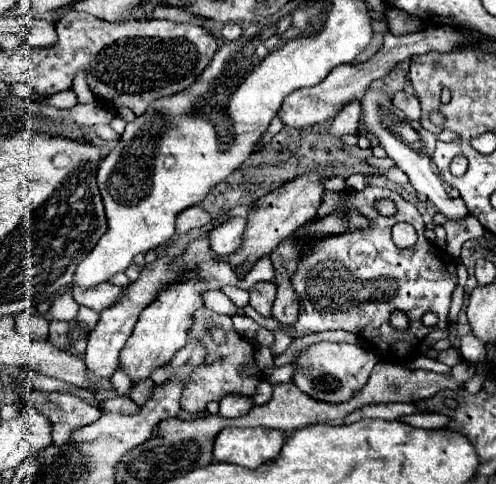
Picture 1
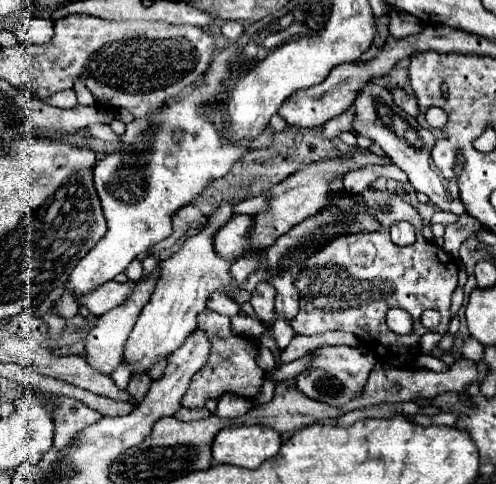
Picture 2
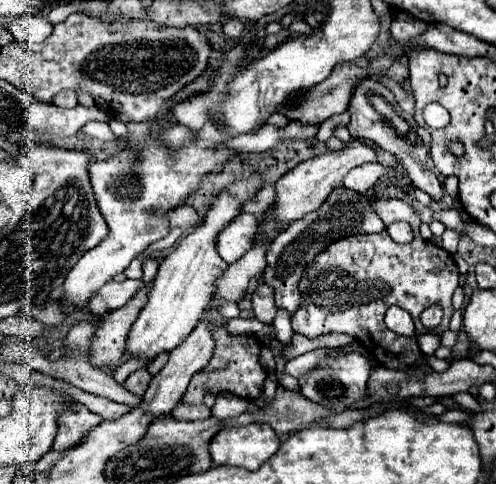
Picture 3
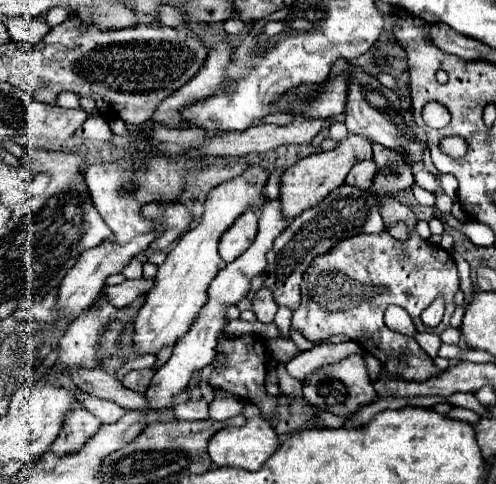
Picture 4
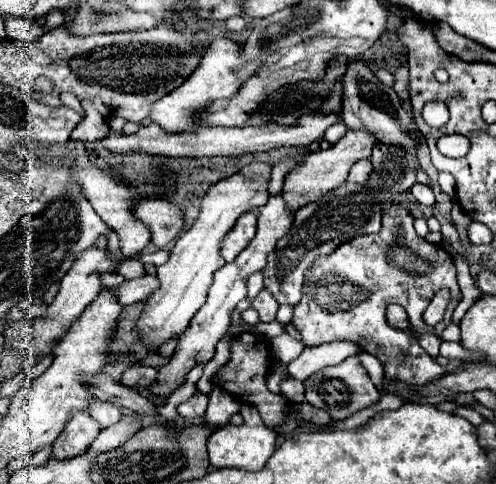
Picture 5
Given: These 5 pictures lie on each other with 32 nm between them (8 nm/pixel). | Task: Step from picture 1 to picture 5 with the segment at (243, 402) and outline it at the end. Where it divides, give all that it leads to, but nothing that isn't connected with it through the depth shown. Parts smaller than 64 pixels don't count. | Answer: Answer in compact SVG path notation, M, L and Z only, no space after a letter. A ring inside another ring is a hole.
M214 386L212 394L210 394L210 402L208 402L206 414L204 414L204 422L212 424L212 426L222 426L238 410L240 410L240 402L232 394L222 390L220 386Z

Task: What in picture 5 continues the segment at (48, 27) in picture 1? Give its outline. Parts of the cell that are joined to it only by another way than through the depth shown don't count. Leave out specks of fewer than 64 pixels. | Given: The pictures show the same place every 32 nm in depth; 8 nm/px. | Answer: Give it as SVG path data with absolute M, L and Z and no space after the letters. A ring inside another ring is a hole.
M6 18L4 30L8 38L16 38L22 42L34 42L42 36L42 24L26 18Z

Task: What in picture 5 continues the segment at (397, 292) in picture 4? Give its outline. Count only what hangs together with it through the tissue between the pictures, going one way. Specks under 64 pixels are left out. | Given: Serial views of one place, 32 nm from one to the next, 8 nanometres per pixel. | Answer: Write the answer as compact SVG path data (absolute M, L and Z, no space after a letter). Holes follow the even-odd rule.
M404 210L402 214L398 216L384 216L384 222L382 222L382 230L376 232L376 234L366 234L366 236L356 236L344 244L340 244L340 248L336 248L336 252L332 252L330 256L320 256L316 258L316 262L312 264L312 268L306 272L306 280L304 280L304 288L302 288L302 300L294 306L294 326L296 330L300 332L302 340L306 346L320 346L320 344L326 344L326 342L352 342L356 344L360 350L380 358L382 366L384 366L384 374L386 374L386 380L388 382L404 382L408 386L424 386L428 382L434 382L434 380L440 380L444 374L446 374L446 368L440 366L418 342L418 334L434 334L434 336L442 336L444 328L450 324L452 320L452 312L454 308L458 306L460 302L460 288L458 288L458 282L456 282L456 268L454 268L454 262L450 258L450 254L440 248L438 244L430 244L426 242L424 238L420 238L416 232L414 232L414 226L412 226L412 218L410 214ZM400 236L400 242L402 244L408 244L416 254L428 258L432 264L434 264L434 270L432 274L426 274L426 276L412 276L408 272L400 272L396 266L388 264L386 260L386 248L394 242L394 238ZM440 288L450 288L452 292L452 298L450 298L450 304L448 304L448 310L444 314L444 318L436 324L436 326L430 326L424 322L422 314L424 310L428 308L432 296L440 290ZM388 304L400 304L404 310L408 310L408 322L410 322L410 330L398 330L398 328L392 328L386 320L386 306Z

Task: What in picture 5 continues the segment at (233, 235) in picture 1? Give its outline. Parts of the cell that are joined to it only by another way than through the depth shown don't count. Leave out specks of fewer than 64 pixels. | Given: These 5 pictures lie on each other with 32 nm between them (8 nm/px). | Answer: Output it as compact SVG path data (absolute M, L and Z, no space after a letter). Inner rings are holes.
M244 212L238 218L236 226L228 232L222 244L222 256L226 262L232 262L240 254L240 250L244 250L250 244L250 240L256 234L256 220L258 218L254 212Z

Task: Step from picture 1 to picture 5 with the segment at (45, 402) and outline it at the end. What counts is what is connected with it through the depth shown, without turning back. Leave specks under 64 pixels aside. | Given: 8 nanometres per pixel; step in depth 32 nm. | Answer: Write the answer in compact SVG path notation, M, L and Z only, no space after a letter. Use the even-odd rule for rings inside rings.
M80 412L74 414L72 420L68 422L68 426L64 428L64 432L60 432L60 436L54 442L54 460L70 460L76 458L84 452L88 452L92 440L96 440L100 428L98 424L90 418L90 414Z

